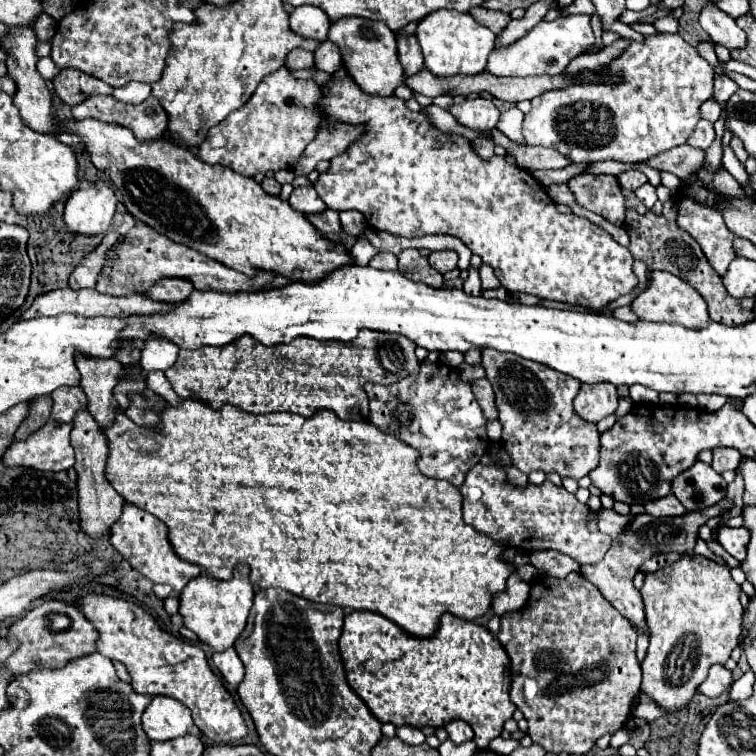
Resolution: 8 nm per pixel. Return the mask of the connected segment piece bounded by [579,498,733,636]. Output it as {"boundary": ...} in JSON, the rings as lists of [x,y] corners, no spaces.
{"boundary":[[[725,498],[721,500],[721,504],[715,504],[713,508],[703,508],[701,512],[689,512],[685,516],[679,518],[653,518],[649,514],[641,514],[637,516],[627,528],[625,532],[619,536],[619,542],[613,542],[613,546],[609,548],[609,552],[605,554],[603,560],[599,560],[597,564],[587,564],[581,566],[581,576],[585,576],[591,584],[595,584],[599,588],[599,592],[605,596],[605,600],[609,600],[613,604],[613,608],[617,608],[617,612],[621,612],[621,616],[625,616],[635,630],[645,632],[649,636],[647,624],[645,624],[645,612],[643,612],[643,602],[641,602],[641,594],[639,590],[633,586],[633,576],[637,574],[637,568],[649,560],[655,554],[667,554],[667,552],[679,552],[679,554],[691,554],[697,542],[697,534],[699,528],[715,516],[721,516],[725,512],[729,512],[733,508],[733,500]]]}

